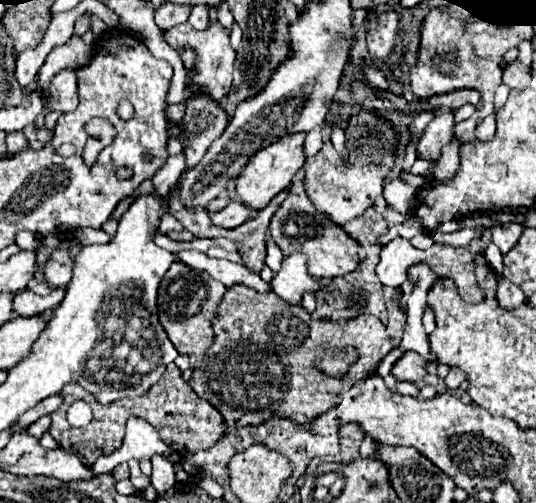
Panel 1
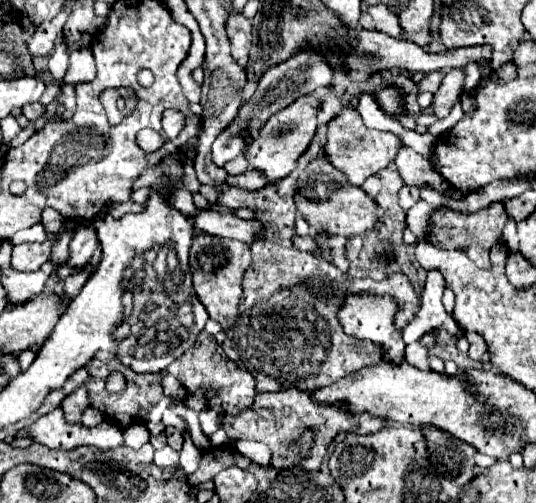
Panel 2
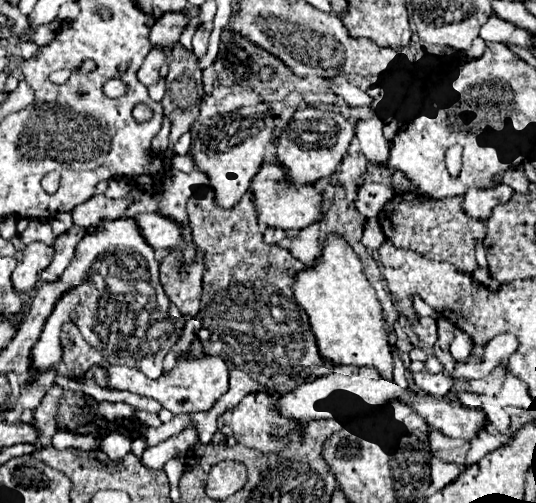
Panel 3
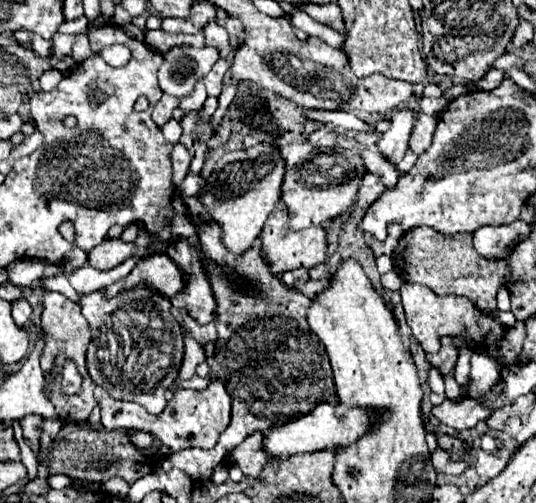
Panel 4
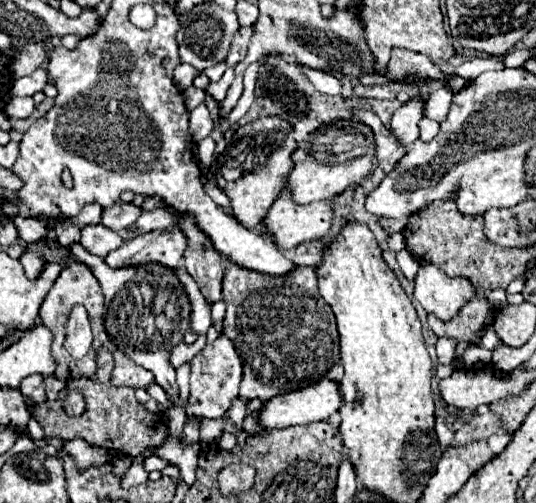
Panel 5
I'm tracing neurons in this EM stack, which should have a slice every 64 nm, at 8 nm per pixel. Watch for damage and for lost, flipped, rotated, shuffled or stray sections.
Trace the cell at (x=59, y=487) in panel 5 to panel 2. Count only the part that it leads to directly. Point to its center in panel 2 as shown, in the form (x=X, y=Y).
(x=27, y=489)

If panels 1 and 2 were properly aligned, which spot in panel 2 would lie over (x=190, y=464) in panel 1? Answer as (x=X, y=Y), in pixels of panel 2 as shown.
(x=230, y=428)

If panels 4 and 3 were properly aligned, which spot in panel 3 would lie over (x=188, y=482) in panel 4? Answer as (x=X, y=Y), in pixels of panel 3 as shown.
(x=184, y=447)

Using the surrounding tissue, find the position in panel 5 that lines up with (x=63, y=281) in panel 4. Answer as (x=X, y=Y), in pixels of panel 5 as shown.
(x=77, y=242)

